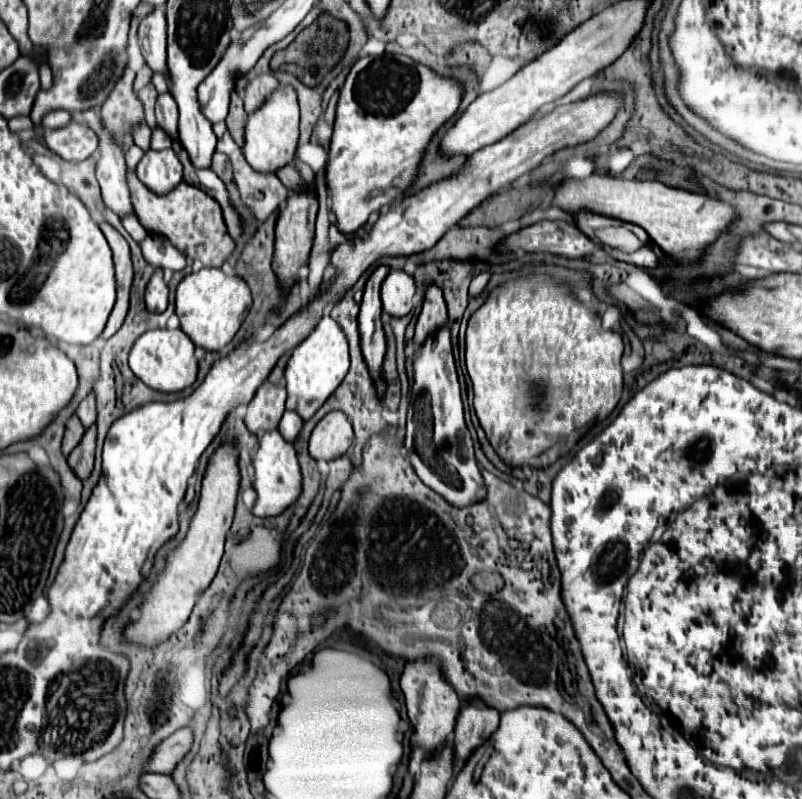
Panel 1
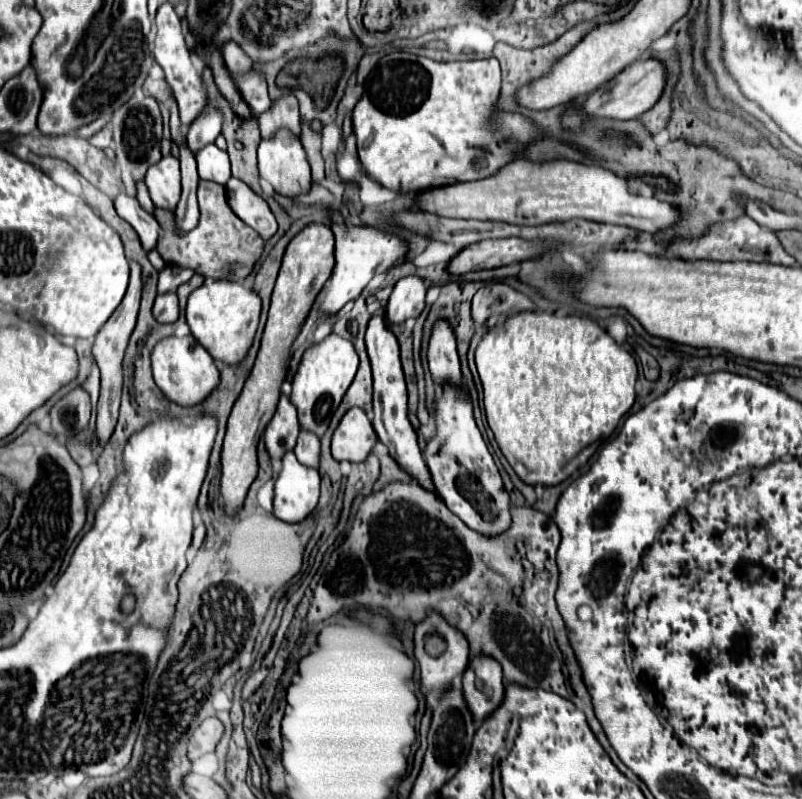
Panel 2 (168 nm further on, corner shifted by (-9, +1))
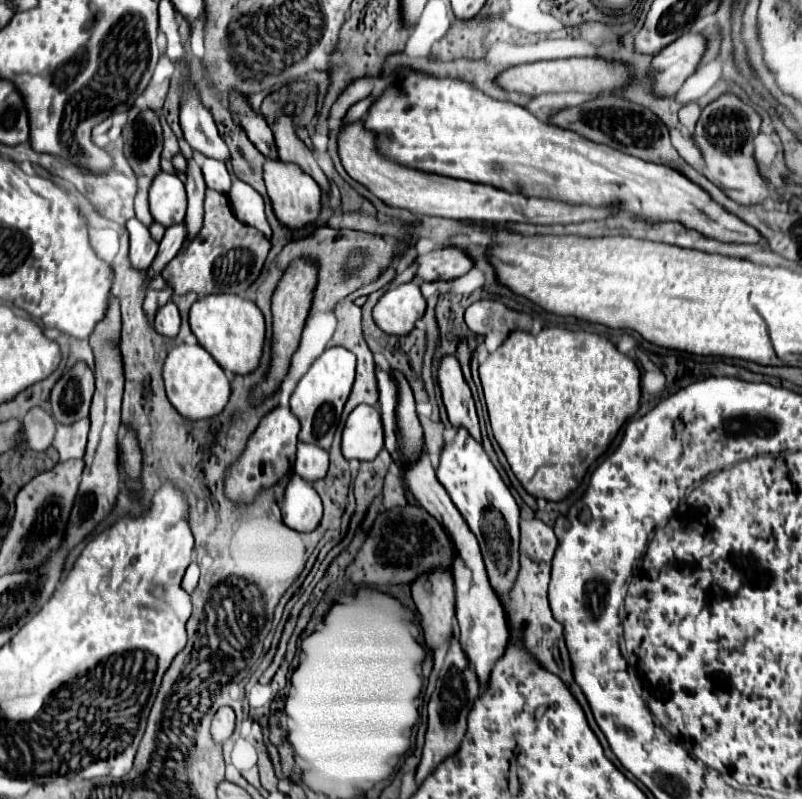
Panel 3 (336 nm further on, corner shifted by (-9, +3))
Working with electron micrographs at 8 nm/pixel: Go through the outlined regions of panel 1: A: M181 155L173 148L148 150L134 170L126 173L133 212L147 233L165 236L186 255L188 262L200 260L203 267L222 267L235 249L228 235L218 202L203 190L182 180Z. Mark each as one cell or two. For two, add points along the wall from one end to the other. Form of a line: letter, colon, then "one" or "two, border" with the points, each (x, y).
A: two, border (135, 170), (137, 177), (147, 187), (160, 194), (167, 192), (180, 181), (183, 181)

